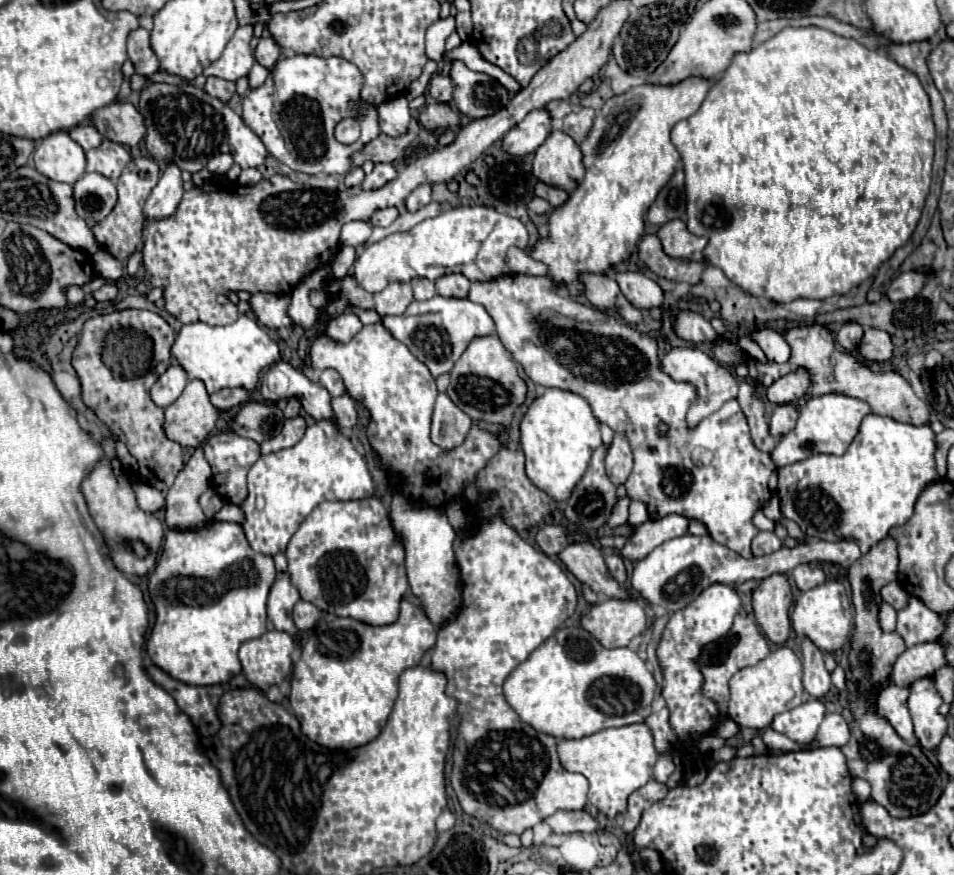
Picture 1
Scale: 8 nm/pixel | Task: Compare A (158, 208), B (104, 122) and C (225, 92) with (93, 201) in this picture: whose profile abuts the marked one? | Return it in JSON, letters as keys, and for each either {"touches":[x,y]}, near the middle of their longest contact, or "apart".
{"A":"apart","B":"apart","C":"apart"}

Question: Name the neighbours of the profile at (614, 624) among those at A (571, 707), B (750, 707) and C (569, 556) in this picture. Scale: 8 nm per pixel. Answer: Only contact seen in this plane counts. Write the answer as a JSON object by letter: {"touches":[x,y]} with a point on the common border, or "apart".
{"A":{"touches":[595,637]},"B":"apart","C":{"touches":[617,598]}}

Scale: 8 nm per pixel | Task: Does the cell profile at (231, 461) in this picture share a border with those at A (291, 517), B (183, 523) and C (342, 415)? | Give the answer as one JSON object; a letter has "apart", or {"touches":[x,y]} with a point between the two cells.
{"A":{"touches":[246,481]},"B":{"touches":[209,465]},"C":"apart"}

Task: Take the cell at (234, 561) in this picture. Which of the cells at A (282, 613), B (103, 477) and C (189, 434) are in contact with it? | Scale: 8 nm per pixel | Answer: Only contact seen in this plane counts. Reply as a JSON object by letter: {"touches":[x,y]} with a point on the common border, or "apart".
{"A":{"touches":[267,596]},"B":{"touches":[159,553]},"C":"apart"}

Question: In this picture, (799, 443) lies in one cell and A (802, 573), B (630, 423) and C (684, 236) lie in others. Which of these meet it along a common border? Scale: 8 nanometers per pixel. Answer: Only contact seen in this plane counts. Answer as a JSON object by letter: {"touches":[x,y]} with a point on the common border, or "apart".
{"A":"apart","B":{"touches":[773,460]},"C":"apart"}

